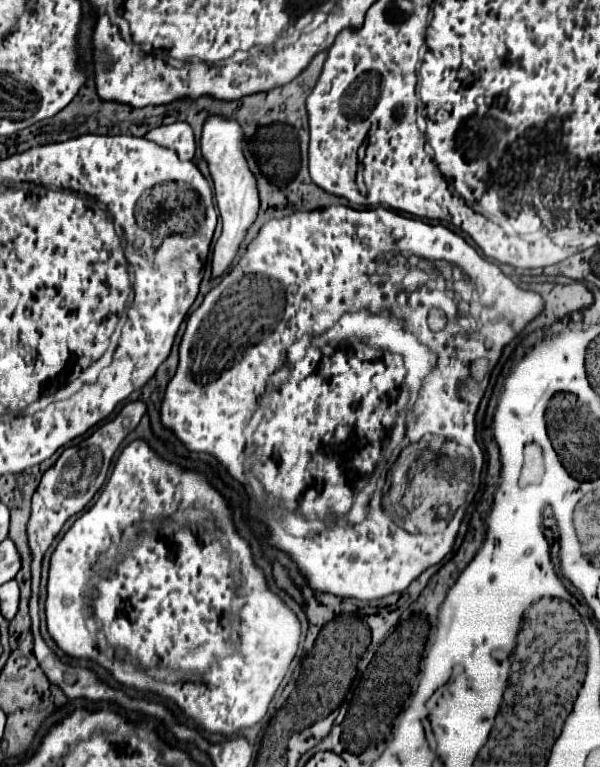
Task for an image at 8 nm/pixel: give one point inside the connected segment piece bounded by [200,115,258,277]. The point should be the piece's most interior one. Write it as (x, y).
(235, 184)

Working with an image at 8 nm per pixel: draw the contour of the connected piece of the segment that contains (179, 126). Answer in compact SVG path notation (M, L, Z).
M172 123L152 129L146 135L148 141L154 141L162 147L174 149L182 161L192 161L196 153L196 139L192 133L192 127L188 123Z

